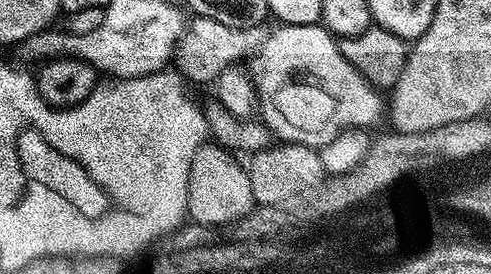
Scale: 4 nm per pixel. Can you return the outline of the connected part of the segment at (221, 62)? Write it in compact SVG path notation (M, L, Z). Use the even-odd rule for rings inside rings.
M200 17L194 18L186 28L184 38L177 44L175 52L176 70L190 84L212 84L229 66L240 64L242 61L256 55L264 47L266 38L266 28L261 25L232 27L231 25L223 25L219 21L211 21Z

